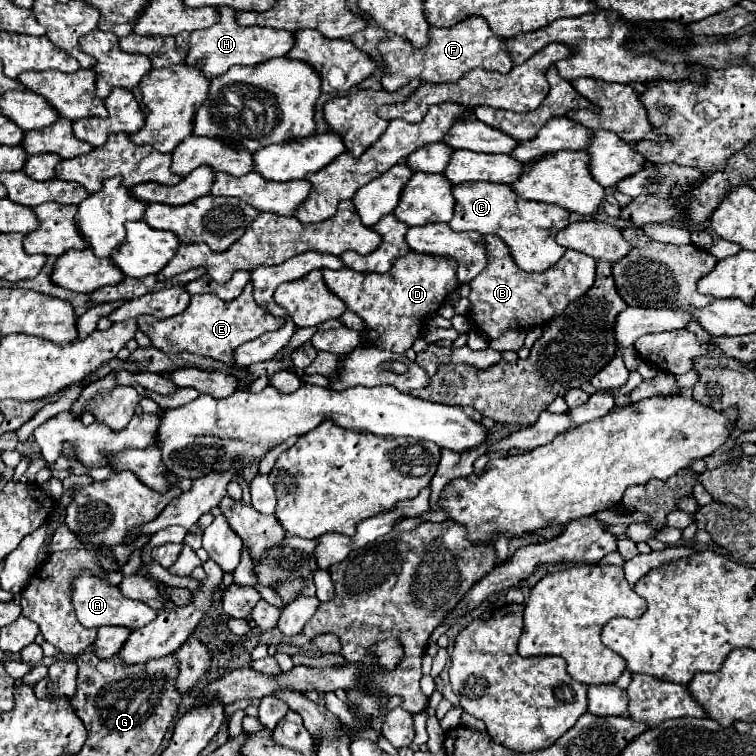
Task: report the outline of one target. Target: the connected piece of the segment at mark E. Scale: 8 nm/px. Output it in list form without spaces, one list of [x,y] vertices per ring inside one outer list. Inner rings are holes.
[[[246,284],[244,292],[236,300],[230,300],[230,302],[220,300],[216,294],[194,294],[190,300],[190,306],[182,314],[174,318],[156,320],[154,324],[152,324],[152,316],[140,316],[136,318],[138,328],[152,340],[156,348],[164,352],[188,350],[194,354],[210,356],[214,360],[232,364],[234,362],[232,354],[240,344],[284,326],[282,318],[272,316],[270,312],[266,312],[266,308],[256,304],[252,292],[254,292],[254,286]]]

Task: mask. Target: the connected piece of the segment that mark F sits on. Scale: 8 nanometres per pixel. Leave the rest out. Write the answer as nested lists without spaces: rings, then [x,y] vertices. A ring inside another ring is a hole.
[[[470,16],[450,28],[430,28],[430,44],[426,48],[414,48],[404,36],[386,36],[378,50],[384,58],[384,90],[400,90],[410,80],[420,78],[422,82],[458,82],[472,68],[498,70],[502,74],[512,70],[512,58],[504,50],[506,40],[496,36],[482,16]]]

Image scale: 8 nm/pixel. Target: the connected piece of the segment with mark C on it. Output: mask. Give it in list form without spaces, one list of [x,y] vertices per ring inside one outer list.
[[[462,182],[452,188],[456,198],[454,218],[448,222],[452,230],[476,230],[480,234],[500,236],[512,252],[514,262],[526,272],[542,272],[550,268],[566,252],[564,246],[556,242],[556,234],[570,224],[570,212],[544,202],[524,200],[514,192],[512,186],[494,182]]]

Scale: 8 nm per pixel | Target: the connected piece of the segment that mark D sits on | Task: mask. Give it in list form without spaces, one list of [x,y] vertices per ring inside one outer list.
[[[422,252],[406,254],[386,274],[354,272],[350,268],[326,270],[324,282],[346,302],[348,310],[356,312],[364,320],[368,340],[374,346],[398,354],[404,354],[412,346],[412,342],[420,336],[424,318],[434,314],[442,306],[446,296],[458,286],[456,264],[452,258]]]

